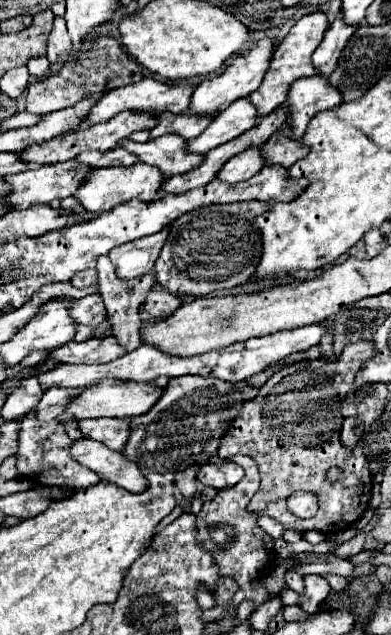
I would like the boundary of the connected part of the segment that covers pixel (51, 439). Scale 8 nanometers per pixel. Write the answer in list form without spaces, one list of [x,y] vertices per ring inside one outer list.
[[[61,420],[29,424],[27,430],[19,432],[19,450],[17,450],[19,474],[25,478],[43,482],[45,486],[65,486],[65,488],[75,488],[75,490],[99,484],[101,478],[95,472],[91,472],[89,468],[83,468],[77,460],[71,458],[71,454],[69,454],[71,444],[73,444],[73,440],[67,436]]]

